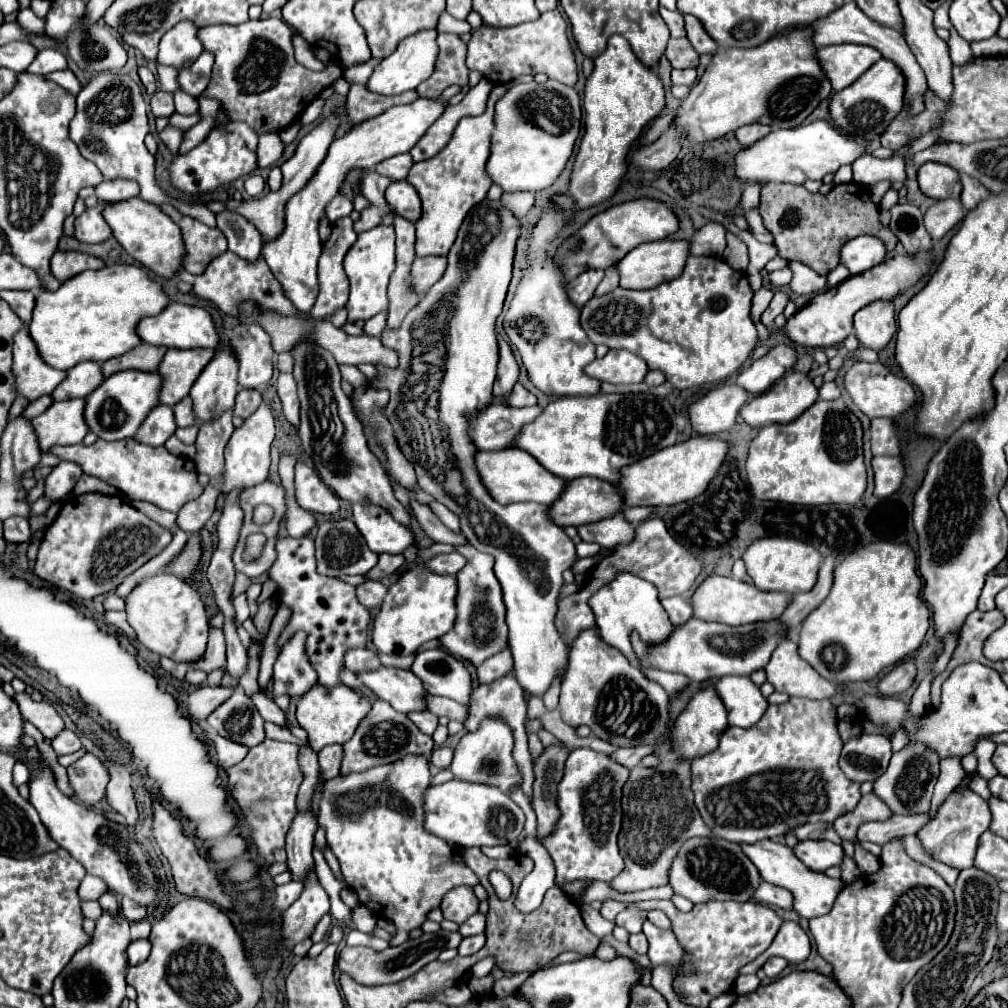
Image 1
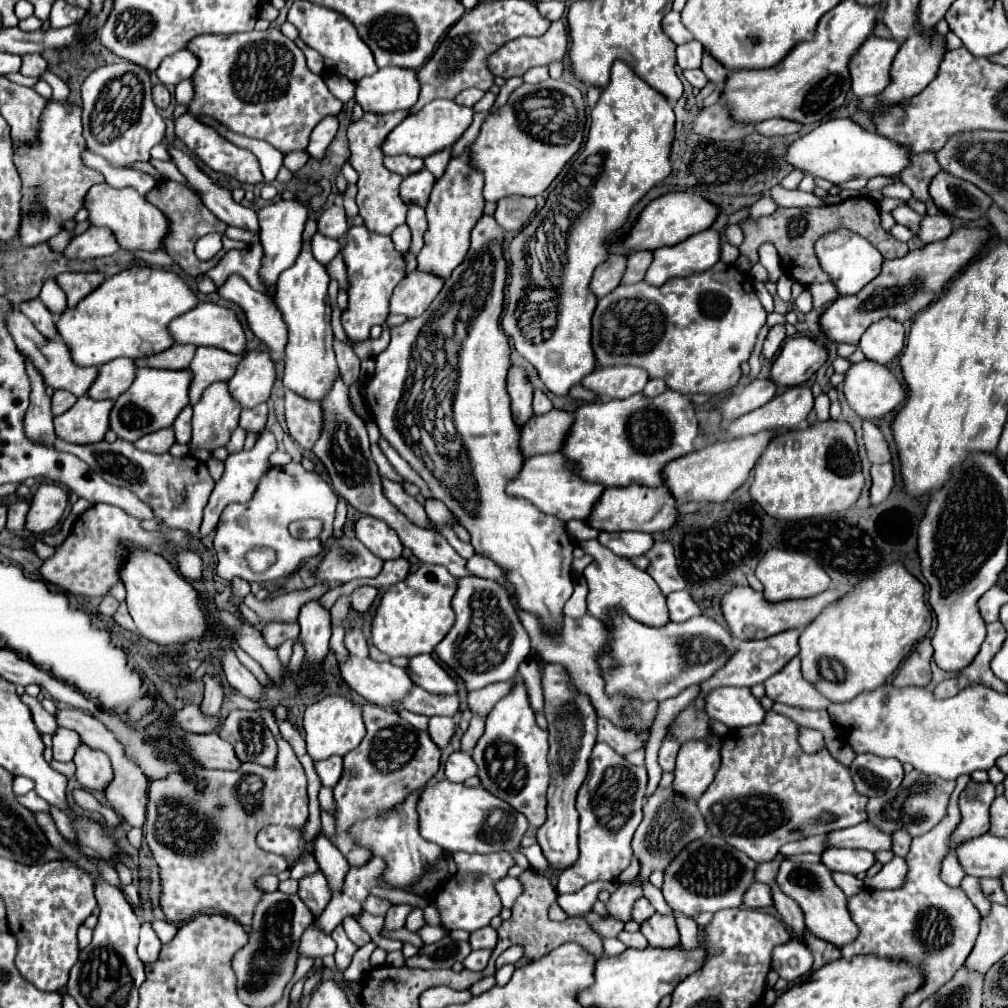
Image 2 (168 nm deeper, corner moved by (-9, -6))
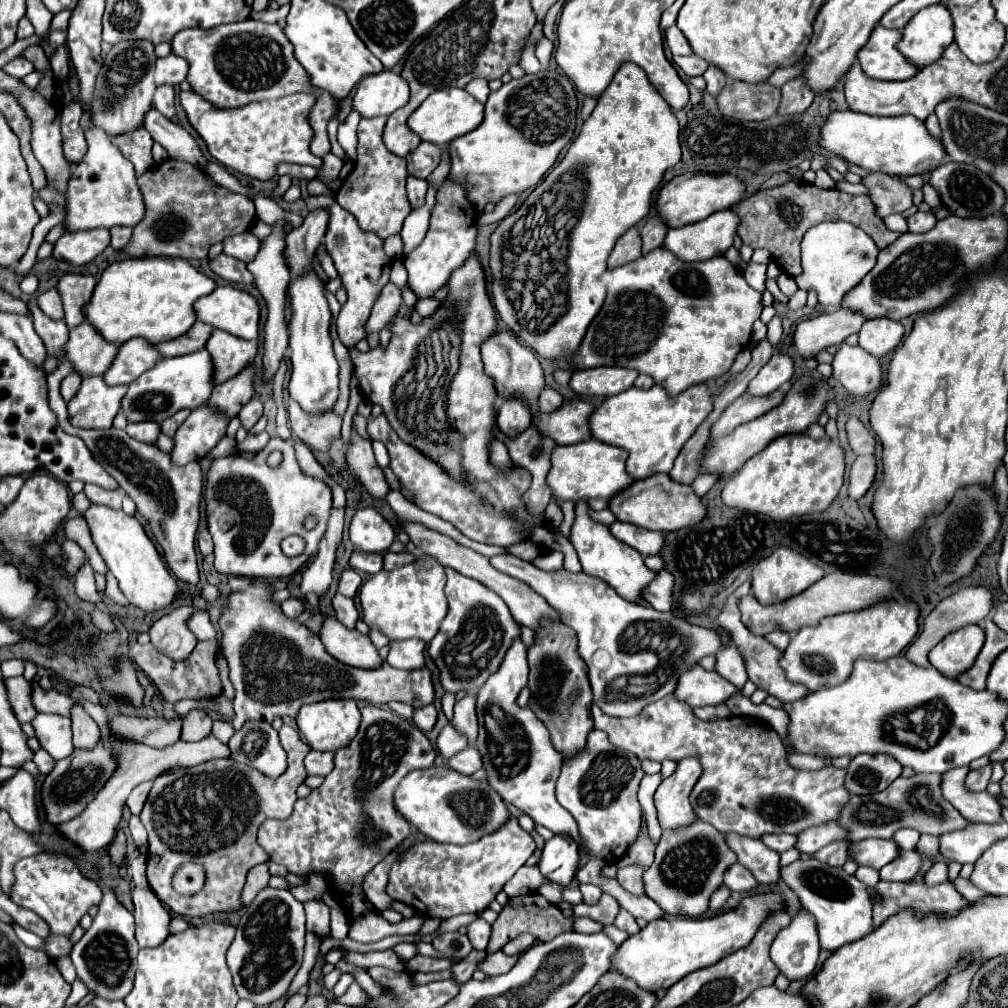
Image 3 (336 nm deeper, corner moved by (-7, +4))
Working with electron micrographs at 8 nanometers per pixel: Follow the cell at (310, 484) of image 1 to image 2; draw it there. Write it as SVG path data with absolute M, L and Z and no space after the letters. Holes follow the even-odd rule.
M294 462L286 466L272 466L272 470L268 470L268 474L258 482L258 488L252 500L228 504L220 516L218 530L214 536L214 550L218 556L218 568L216 568L218 576L224 580L240 576L248 582L274 582L274 580L290 576L302 562L320 554L326 548L328 538L332 536L336 504L338 504L338 496L334 494L330 484L324 482L318 474L304 470L300 464L294 464ZM306 518L322 520L322 532L318 538L304 540L304 538L294 538L288 532L290 522L306 520ZM252 546L270 546L278 554L276 564L268 568L264 574L250 572L244 560L244 554Z

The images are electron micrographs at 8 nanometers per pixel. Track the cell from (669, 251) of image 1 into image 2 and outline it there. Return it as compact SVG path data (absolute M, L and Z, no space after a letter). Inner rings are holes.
M704 230L676 246L654 250L654 258L646 270L644 282L650 286L662 286L672 278L684 278L694 272L708 270L718 260L720 234L716 230Z

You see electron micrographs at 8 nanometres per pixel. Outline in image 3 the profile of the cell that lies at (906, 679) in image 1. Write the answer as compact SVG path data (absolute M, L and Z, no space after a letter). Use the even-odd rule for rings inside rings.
M978 586L978 588L962 588L958 590L956 594L944 598L942 602L938 602L938 606L932 610L932 614L924 620L924 632L912 642L912 646L908 648L906 652L906 658L912 660L914 664L918 666L930 666L928 662L928 652L940 642L944 640L944 636L948 636L950 632L958 630L958 628L964 628L968 624L980 624L992 610L992 592L984 586Z

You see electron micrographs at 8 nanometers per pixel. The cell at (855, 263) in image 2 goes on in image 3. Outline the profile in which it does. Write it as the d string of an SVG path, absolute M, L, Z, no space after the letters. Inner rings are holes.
M822 222L810 228L802 238L802 274L796 278L798 286L806 292L814 290L818 302L824 308L840 308L848 290L860 284L860 280L874 268L878 248L874 240L848 222Z

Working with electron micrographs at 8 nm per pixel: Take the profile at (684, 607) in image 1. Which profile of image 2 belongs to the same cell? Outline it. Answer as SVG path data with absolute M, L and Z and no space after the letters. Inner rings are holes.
M686 590L668 594L666 602L668 602L668 612L670 612L672 622L686 622L688 618L702 614L698 604L690 598L690 594Z

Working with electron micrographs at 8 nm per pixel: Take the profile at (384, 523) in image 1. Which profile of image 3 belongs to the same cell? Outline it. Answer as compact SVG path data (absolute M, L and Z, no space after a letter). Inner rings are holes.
M356 510L350 522L350 540L356 550L362 552L384 552L394 542L394 528L374 510Z

